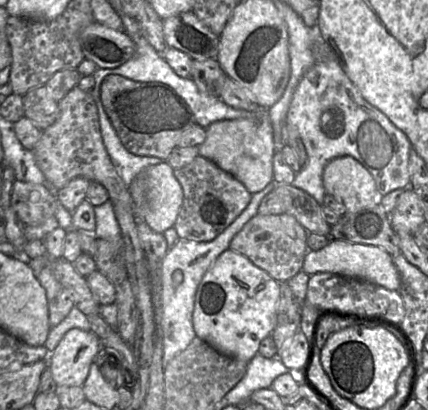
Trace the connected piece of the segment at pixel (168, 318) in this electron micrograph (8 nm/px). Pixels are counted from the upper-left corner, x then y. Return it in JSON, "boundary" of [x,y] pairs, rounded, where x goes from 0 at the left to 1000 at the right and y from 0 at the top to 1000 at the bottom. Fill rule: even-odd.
{"boundary":[[[636,441],[614,463],[589,473],[584,495],[572,512],[502,583],[491,590],[458,590],[437,583],[418,583],[402,600],[376,644],[374,715],[360,720],[362,785],[367,793],[367,822],[381,844],[381,898],[425,856],[430,856],[458,822],[451,798],[451,759],[460,702],[505,632],[537,607],[544,578],[563,563],[568,551],[598,522],[612,485],[638,466],[645,444]]]}

